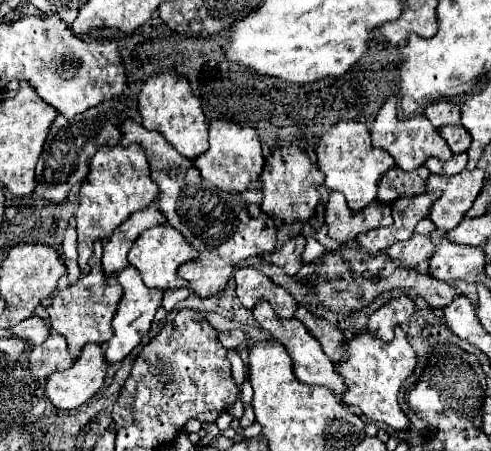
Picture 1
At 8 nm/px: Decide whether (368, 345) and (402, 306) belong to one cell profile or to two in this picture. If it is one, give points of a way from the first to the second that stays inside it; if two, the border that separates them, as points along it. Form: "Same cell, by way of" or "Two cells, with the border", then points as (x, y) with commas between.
Two cells, with the border (367, 329), (374, 336), (377, 336), (377, 339), (382, 339), (387, 342), (394, 339), (395, 327), (404, 326)

